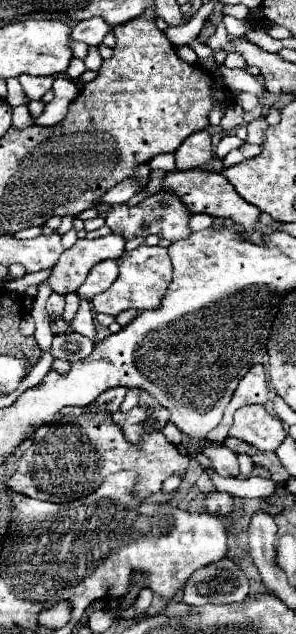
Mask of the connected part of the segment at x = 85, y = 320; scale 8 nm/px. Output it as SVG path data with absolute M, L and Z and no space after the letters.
M80 299L80 309L76 313L76 319L70 323L80 335L86 335L88 339L92 339L92 343L98 343L100 339L96 337L96 327L94 327L94 313L90 309L90 301L88 299Z

